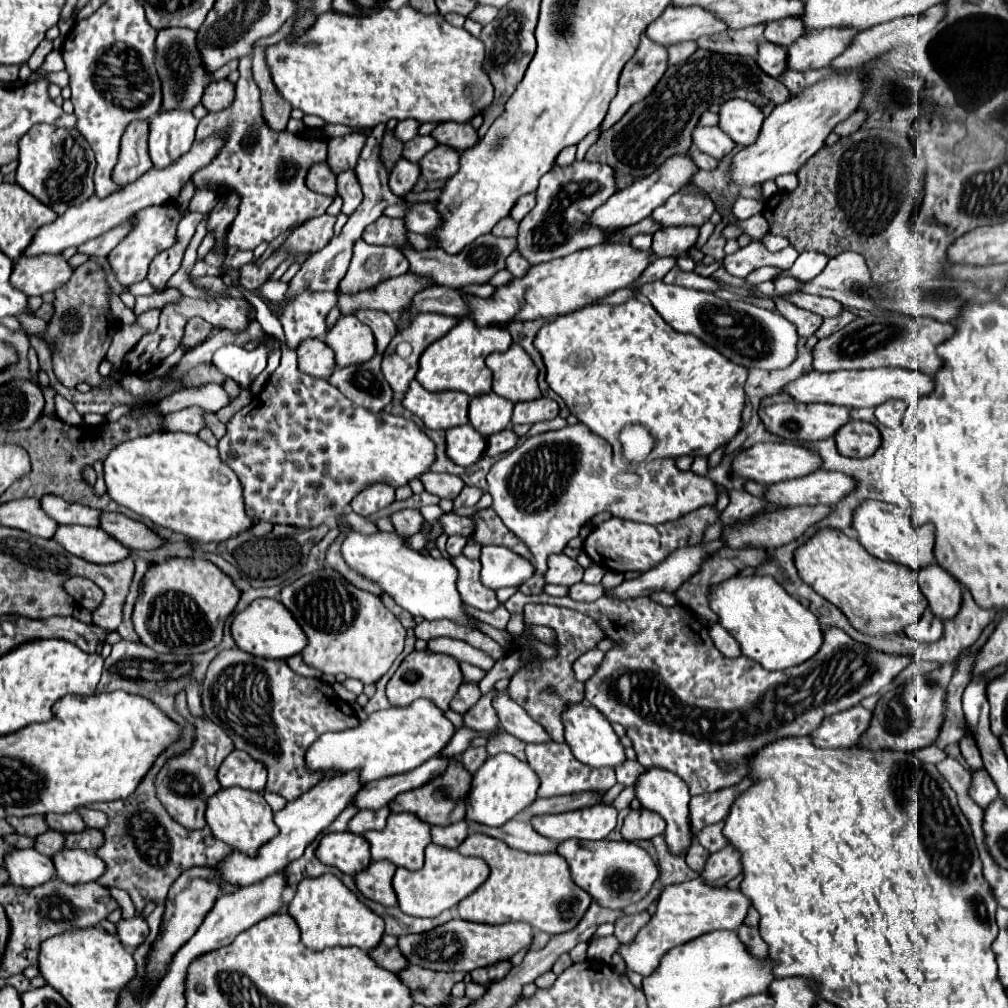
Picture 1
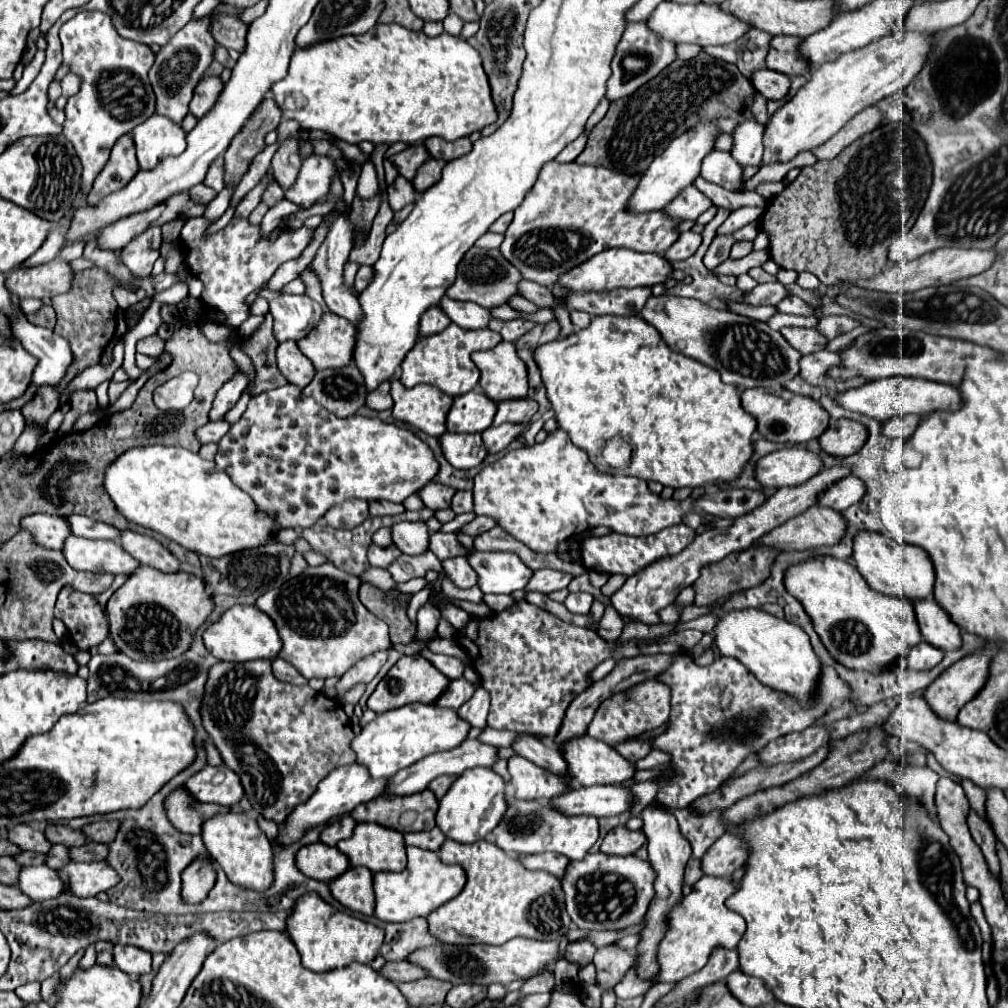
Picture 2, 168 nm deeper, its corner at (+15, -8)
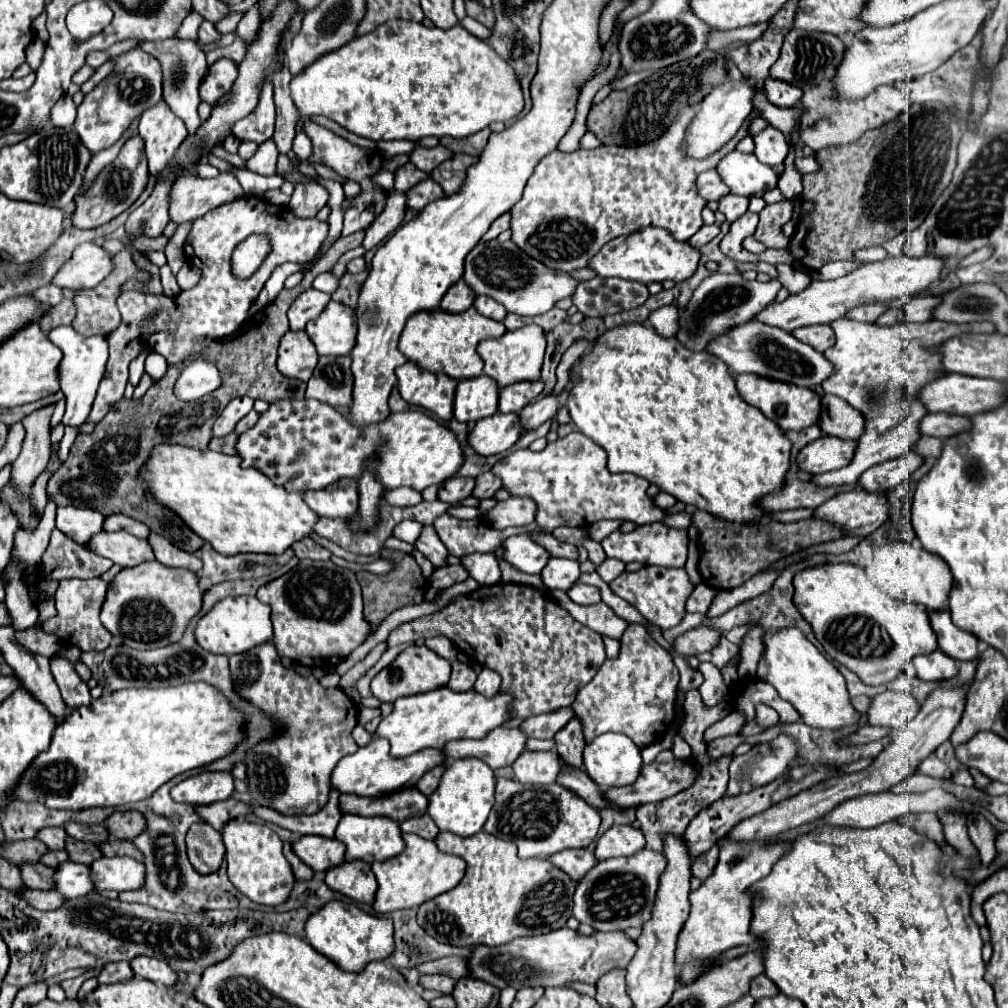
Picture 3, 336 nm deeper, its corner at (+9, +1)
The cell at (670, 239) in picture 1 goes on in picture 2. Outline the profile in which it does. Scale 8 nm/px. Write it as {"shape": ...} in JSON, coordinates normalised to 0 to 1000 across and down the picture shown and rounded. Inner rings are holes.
{"shape":[[[676,230],[674,236],[672,236],[672,240],[668,240],[668,242],[660,248],[658,254],[660,254],[664,260],[680,258],[680,256],[684,256],[684,254],[691,248],[693,242],[695,242],[695,234],[693,234],[693,232],[689,232],[689,230]]]}

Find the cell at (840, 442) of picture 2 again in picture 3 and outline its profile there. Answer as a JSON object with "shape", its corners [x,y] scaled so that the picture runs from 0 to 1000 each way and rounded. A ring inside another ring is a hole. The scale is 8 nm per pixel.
{"shape":[[[818,392],[811,422],[818,432],[834,434],[840,438],[852,436],[856,430],[856,412],[840,402],[836,396]]]}

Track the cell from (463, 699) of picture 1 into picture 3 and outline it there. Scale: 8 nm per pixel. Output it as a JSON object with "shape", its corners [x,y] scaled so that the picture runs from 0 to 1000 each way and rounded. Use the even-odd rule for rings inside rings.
{"shape":[[[449,656],[447,662],[449,662],[449,666],[447,666],[447,674],[445,674],[443,682],[449,684],[449,686],[469,684],[473,668],[463,658],[457,658],[457,656]]]}

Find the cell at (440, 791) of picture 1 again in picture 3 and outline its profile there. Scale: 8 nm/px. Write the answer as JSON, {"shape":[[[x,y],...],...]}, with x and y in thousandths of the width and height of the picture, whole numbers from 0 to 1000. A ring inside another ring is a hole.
{"shape":[[[398,783],[382,791],[352,791],[340,787],[336,791],[336,803],[340,807],[352,807],[362,811],[380,809],[390,814],[402,814],[406,811],[416,811],[424,805],[424,791],[410,783]]]}

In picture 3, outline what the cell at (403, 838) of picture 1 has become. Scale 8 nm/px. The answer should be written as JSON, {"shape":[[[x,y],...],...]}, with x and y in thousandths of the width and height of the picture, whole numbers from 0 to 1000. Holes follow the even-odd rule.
{"shape":[[[342,809],[334,818],[332,832],[342,838],[342,854],[384,854],[400,842],[396,816],[384,811]]]}

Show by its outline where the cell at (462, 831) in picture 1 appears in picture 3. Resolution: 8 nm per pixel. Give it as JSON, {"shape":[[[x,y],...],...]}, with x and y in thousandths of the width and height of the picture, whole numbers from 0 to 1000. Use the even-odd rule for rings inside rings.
{"shape":[[[424,807],[418,809],[418,811],[408,811],[404,814],[398,814],[396,820],[398,820],[400,826],[412,826],[420,832],[432,832],[434,826],[436,826],[436,822],[432,820],[430,813]]]}

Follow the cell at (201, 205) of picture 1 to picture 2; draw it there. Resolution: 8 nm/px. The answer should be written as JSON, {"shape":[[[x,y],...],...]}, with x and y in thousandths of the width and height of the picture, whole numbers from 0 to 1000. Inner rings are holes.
{"shape":[[[195,183],[195,185],[191,185],[191,187],[188,188],[188,194],[189,194],[189,198],[195,200],[195,202],[205,202],[205,200],[209,200],[209,198],[215,194],[215,190],[209,188],[209,187],[205,187],[203,183]]]}

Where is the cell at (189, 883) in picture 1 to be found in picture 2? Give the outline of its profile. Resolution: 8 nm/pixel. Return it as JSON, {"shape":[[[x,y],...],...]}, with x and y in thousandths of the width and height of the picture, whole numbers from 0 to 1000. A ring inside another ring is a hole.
{"shape":[[[195,851],[180,867],[180,893],[184,897],[199,897],[213,877],[213,861],[207,851]]]}

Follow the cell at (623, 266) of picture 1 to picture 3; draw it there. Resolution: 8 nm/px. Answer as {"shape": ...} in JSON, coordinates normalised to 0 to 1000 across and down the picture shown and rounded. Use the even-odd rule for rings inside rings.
{"shape":[[[642,225],[634,227],[634,231],[626,231],[626,235],[612,235],[604,239],[584,261],[586,267],[592,269],[596,275],[614,275],[622,279],[646,281],[646,279],[660,279],[666,277],[670,281],[684,277],[695,257],[695,249],[686,245],[684,241],[670,239],[662,227],[656,225]]]}

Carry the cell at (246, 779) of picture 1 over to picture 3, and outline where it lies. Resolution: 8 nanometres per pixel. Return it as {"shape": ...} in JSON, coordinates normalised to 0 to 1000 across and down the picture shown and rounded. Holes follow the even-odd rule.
{"shape":[[[197,767],[176,777],[170,783],[170,793],[197,801],[225,793],[231,783],[229,767]]]}

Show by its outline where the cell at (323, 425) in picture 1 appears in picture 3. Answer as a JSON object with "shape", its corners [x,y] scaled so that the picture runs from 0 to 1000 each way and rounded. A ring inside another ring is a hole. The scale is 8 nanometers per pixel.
{"shape":[[[305,396],[269,400],[267,408],[259,410],[255,422],[237,434],[235,447],[241,453],[241,461],[255,463],[257,467],[265,469],[269,477],[273,477],[273,481],[281,481],[283,485],[297,485],[299,489],[305,485],[322,485],[324,481],[340,473],[356,475],[360,465],[370,465],[374,475],[384,485],[408,483],[420,487],[426,481],[438,481],[443,475],[451,473],[461,459],[461,449],[453,432],[422,410],[404,406],[400,410],[388,410],[378,420],[354,424],[348,422],[342,412],[334,410],[326,402]]]}

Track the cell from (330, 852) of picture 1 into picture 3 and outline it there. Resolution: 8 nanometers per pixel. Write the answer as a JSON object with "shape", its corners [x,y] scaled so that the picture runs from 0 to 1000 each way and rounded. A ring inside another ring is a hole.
{"shape":[[[301,828],[289,840],[291,840],[291,846],[313,866],[338,858],[342,850],[342,842],[338,834],[314,830],[314,828]]]}

